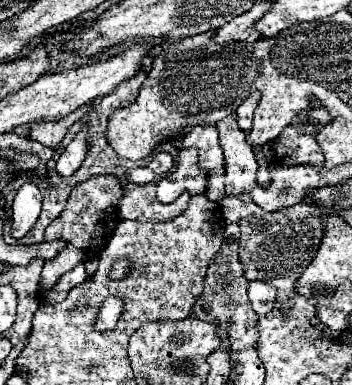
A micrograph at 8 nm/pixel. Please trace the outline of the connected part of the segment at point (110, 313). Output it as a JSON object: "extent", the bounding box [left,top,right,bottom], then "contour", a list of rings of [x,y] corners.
{"extent":[93,296,123,332],"contour":[[[115,296],[105,298],[105,302],[99,306],[99,314],[97,314],[93,328],[99,330],[99,332],[113,330],[121,312],[123,312],[123,300],[121,298],[115,298]]]}

